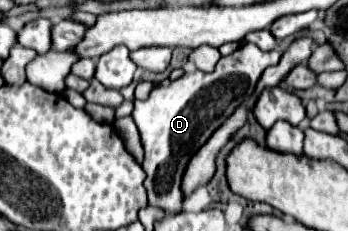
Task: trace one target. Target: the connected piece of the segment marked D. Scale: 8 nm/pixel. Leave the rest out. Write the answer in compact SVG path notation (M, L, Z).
M244 43L232 55L222 57L212 73L190 71L180 79L172 81L170 87L158 87L150 93L146 101L134 101L132 117L142 137L144 145L144 187L148 191L148 203L162 209L168 215L182 211L182 191L180 181L186 163L202 147L210 135L242 105L244 95L252 95L254 87L266 67L276 65L280 53L262 51L254 43Z

